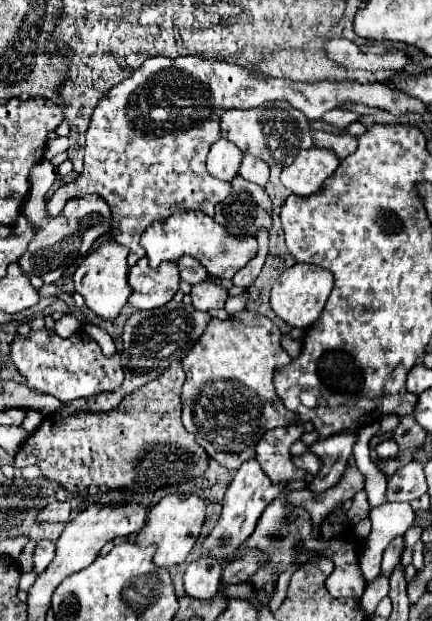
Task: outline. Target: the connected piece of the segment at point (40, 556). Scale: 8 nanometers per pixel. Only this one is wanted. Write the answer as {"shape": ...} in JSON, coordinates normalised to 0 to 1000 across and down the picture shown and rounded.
{"shape":[[[111,868],[88,871],[83,884],[79,884],[79,916],[88,923],[97,923],[111,913],[111,907],[120,903],[120,894],[125,894],[125,874]]]}

